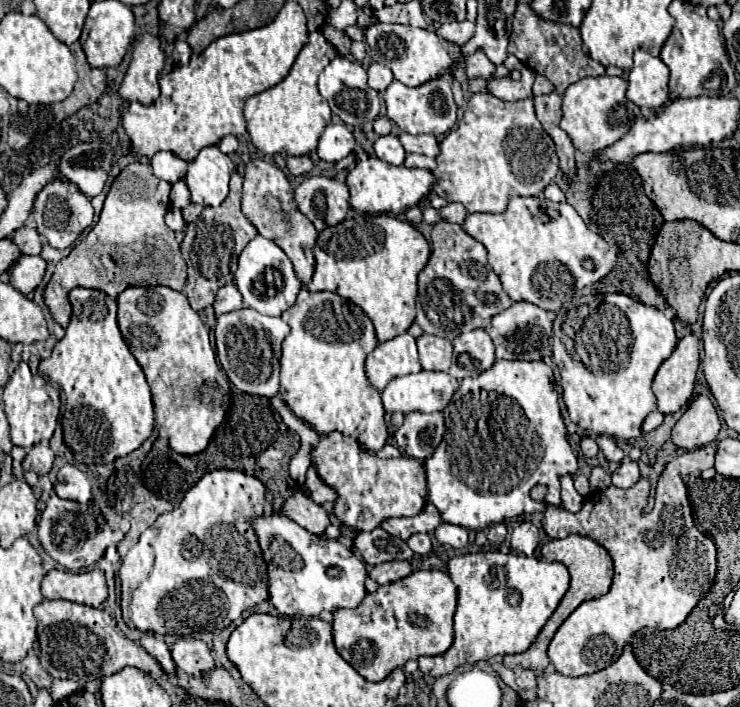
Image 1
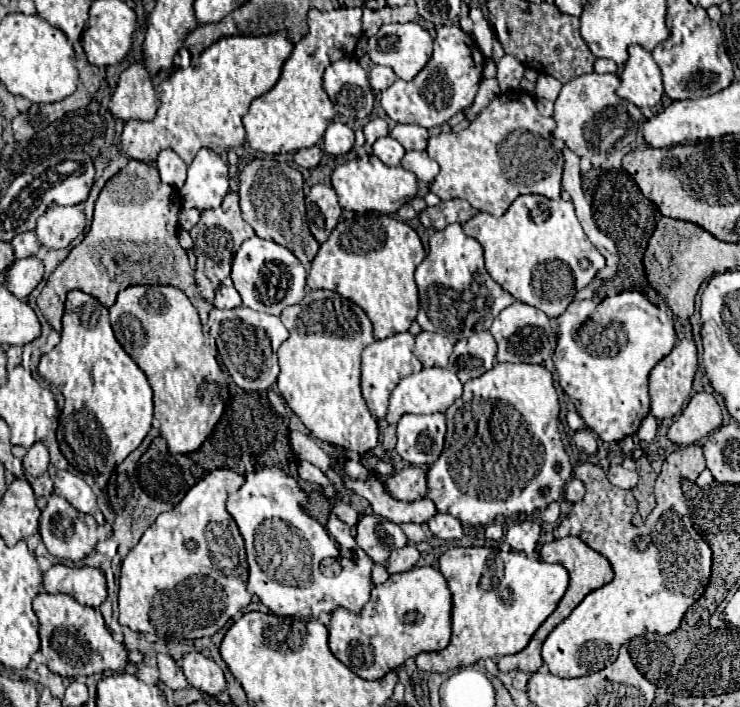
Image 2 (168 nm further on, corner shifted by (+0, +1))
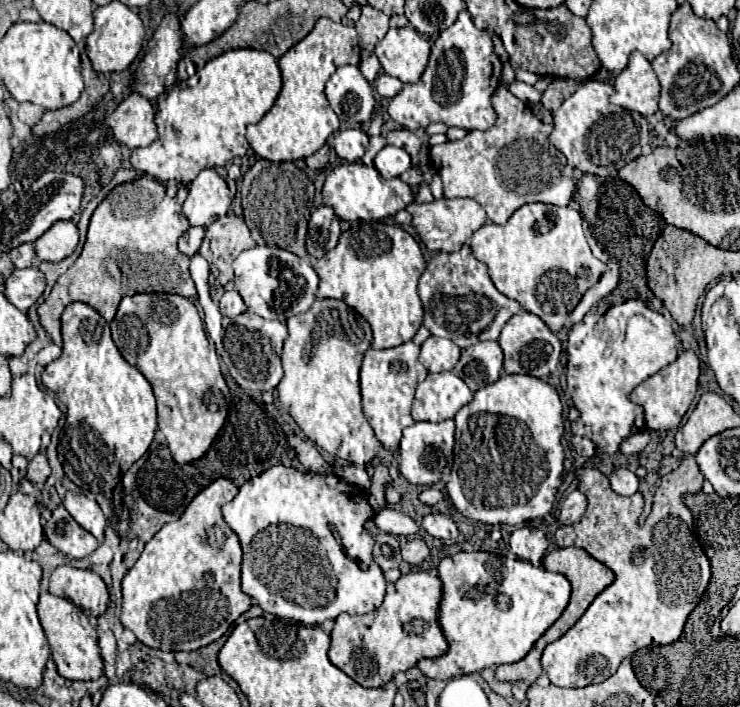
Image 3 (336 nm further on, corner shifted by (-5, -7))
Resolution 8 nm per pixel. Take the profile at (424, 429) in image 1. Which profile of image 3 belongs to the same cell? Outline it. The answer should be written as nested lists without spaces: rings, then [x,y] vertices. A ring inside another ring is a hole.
[[[454,420],[444,422],[414,422],[412,426],[404,428],[404,436],[400,440],[400,474],[424,488],[446,480],[452,468],[452,448],[454,448]]]

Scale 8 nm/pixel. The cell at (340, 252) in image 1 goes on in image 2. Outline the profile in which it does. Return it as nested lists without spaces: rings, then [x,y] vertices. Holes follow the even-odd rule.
[[[355,214],[353,218],[341,220],[331,232],[329,240],[321,244],[317,256],[311,262],[311,270],[307,276],[307,286],[311,290],[337,290],[343,298],[355,302],[365,310],[369,320],[373,322],[375,340],[385,340],[393,334],[407,332],[411,322],[419,311],[418,289],[413,280],[415,268],[423,262],[425,250],[417,236],[417,232],[405,222],[387,216],[387,214]]]

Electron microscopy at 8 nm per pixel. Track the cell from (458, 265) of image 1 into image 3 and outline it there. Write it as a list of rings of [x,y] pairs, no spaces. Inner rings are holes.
[[[464,244],[460,252],[438,252],[428,262],[418,282],[418,294],[424,304],[424,326],[430,334],[448,338],[462,350],[480,340],[498,340],[502,326],[522,310],[516,300],[496,290],[486,264],[472,256],[468,244]]]

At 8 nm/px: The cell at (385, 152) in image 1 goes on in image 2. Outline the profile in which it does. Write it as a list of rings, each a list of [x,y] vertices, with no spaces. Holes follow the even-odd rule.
[[[385,136],[385,138],[379,138],[375,144],[373,144],[373,154],[387,166],[399,166],[405,150],[403,146],[391,138],[391,136]]]

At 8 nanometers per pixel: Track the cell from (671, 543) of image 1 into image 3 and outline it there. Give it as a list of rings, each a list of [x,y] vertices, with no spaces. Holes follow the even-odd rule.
[[[686,456],[674,472],[662,478],[652,514],[644,526],[638,526],[642,514],[640,492],[628,498],[616,494],[598,468],[580,468],[576,474],[580,478],[578,490],[586,494],[588,508],[580,522],[556,530],[556,544],[584,548],[598,562],[606,564],[616,580],[596,596],[582,618],[562,638],[544,648],[542,668],[554,686],[564,688],[604,682],[636,650],[650,644],[676,642],[688,614],[702,600],[698,594],[706,592],[712,576],[710,560],[694,536],[692,514],[682,502],[682,492],[696,492],[694,488],[702,488],[704,482],[694,456]]]

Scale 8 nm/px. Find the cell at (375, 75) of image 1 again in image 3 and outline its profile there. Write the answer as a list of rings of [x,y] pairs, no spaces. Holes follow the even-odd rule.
[[[380,74],[374,82],[374,88],[376,92],[382,96],[382,98],[394,98],[400,90],[402,90],[402,82],[394,76],[388,76],[388,74]]]

